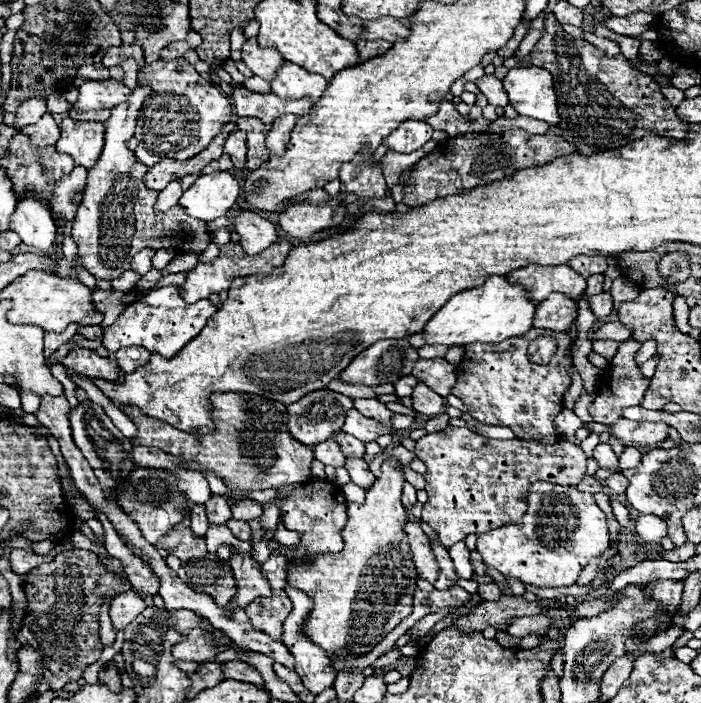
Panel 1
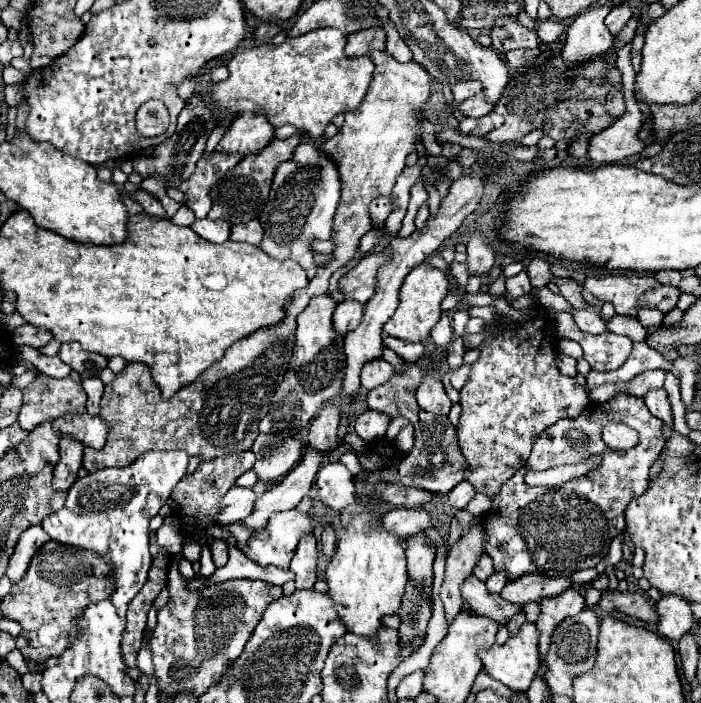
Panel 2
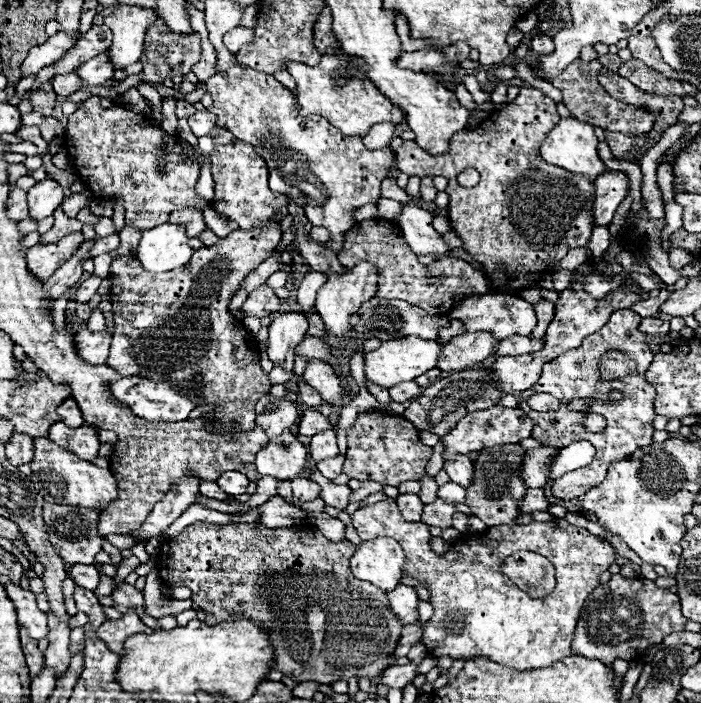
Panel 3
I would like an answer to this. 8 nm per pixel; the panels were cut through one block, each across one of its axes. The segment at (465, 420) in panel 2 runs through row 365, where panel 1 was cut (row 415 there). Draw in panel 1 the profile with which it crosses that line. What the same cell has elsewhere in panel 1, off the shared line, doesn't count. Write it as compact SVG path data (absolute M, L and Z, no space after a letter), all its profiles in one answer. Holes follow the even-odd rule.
M532 328L530 332L526 332L526 336L516 336L514 340L504 340L502 344L466 344L464 346L466 354L464 354L462 362L458 364L458 372L456 372L458 376L456 376L452 394L458 396L468 406L472 418L480 420L482 424L508 426L514 430L516 438L522 438L522 440L536 440L534 436L528 436L528 434L544 434L544 438L538 442L556 442L554 418L560 414L564 392L572 384L572 378L570 378L572 358L568 356L572 342L574 342L574 338L570 336L570 332L546 332L544 328ZM538 336L552 336L558 344L558 350L556 350L552 362L546 366L538 366L538 364L530 362L528 354L526 354L528 344Z

